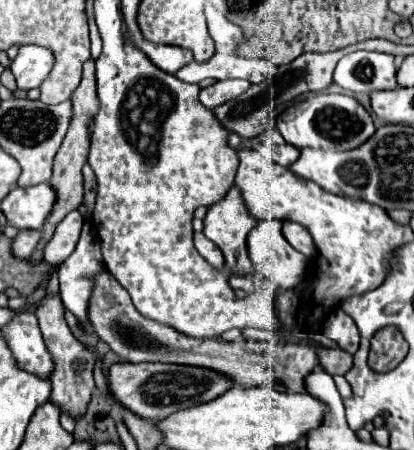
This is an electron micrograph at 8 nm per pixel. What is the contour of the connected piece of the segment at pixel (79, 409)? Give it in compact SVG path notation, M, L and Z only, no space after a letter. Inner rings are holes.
M51 296L45 298L41 302L41 306L35 310L35 316L39 320L39 328L43 334L43 340L47 344L47 350L51 352L53 358L53 372L51 372L51 384L53 384L53 392L51 392L51 402L55 402L59 408L67 410L73 418L81 416L89 404L89 398L95 390L95 382L93 382L93 368L97 362L97 348L91 352L87 348L87 344L83 344L73 336L71 328L67 326L65 318L63 318L63 304L59 296Z

